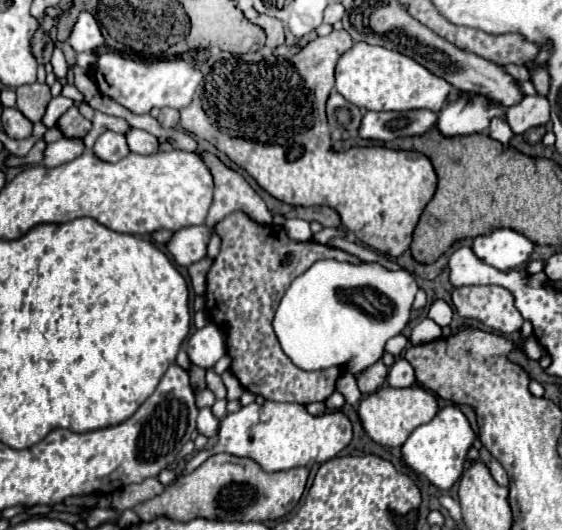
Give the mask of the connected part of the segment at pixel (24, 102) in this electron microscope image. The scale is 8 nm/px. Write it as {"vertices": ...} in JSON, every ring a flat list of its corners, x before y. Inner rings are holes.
{"vertices":[[31,83,31,85,17,87,17,109,31,123,41,121,49,99,51,99,51,93,49,93,49,85,45,83]]}

